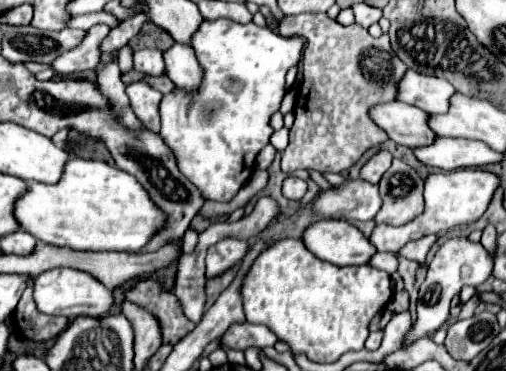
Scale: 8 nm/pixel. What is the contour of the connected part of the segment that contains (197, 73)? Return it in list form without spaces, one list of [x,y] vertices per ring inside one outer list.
[[[174,43],[164,55],[164,67],[166,75],[172,79],[176,87],[184,87],[188,91],[198,91],[200,79],[202,79],[202,69],[196,61],[196,55],[192,47],[184,43]]]

